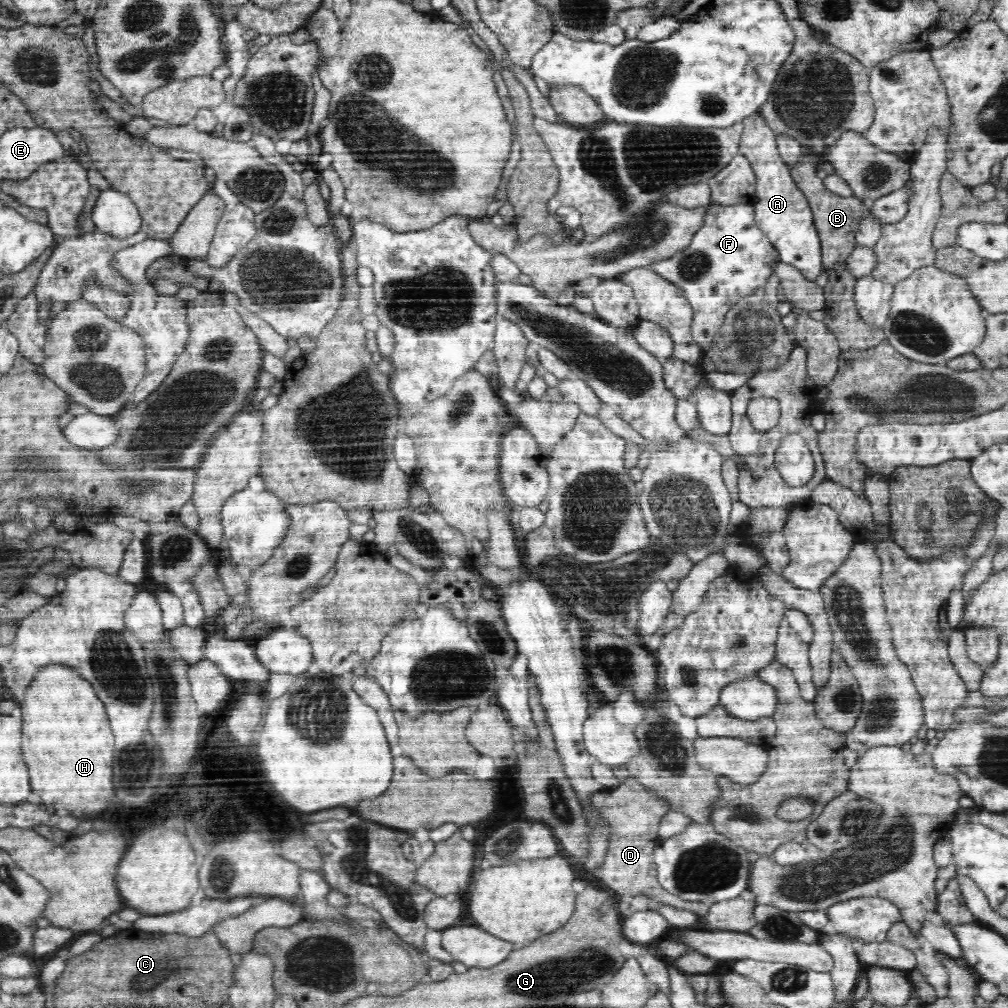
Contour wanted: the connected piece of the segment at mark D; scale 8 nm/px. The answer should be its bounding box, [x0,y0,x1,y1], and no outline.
[590,776,710,917]

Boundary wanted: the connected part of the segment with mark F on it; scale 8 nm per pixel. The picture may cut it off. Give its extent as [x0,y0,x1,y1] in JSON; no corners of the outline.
[649,203,780,363]

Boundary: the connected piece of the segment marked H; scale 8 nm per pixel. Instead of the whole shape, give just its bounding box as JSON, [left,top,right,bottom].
[22,666,114,816]

